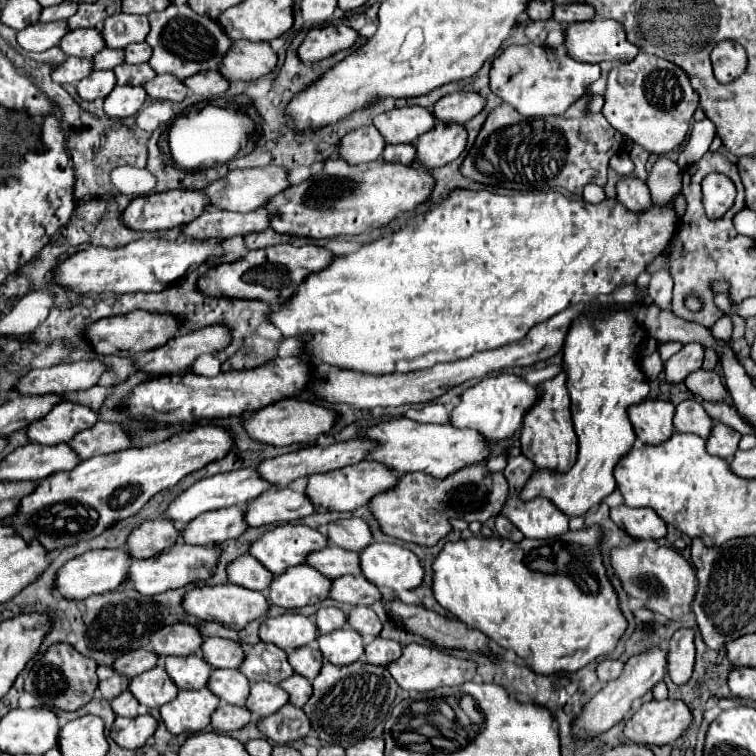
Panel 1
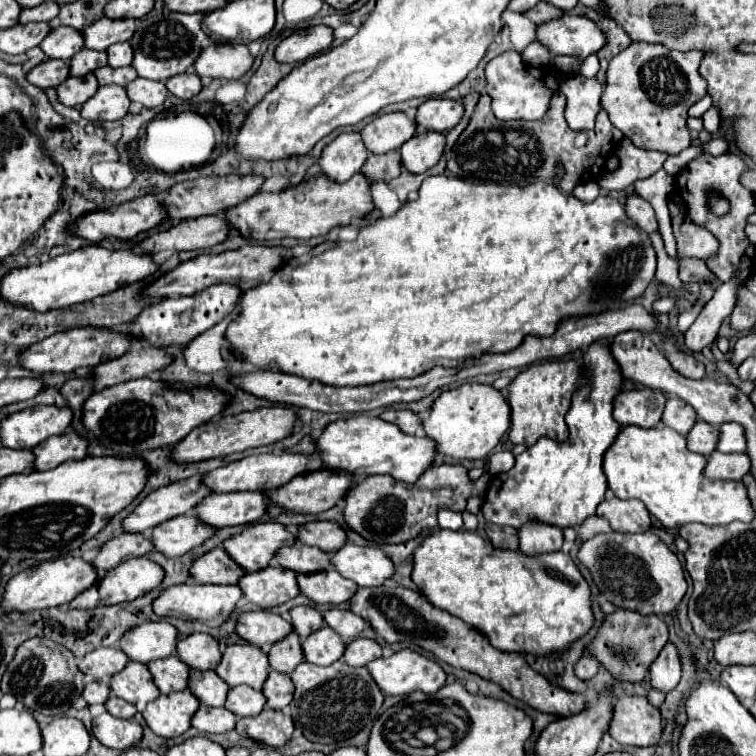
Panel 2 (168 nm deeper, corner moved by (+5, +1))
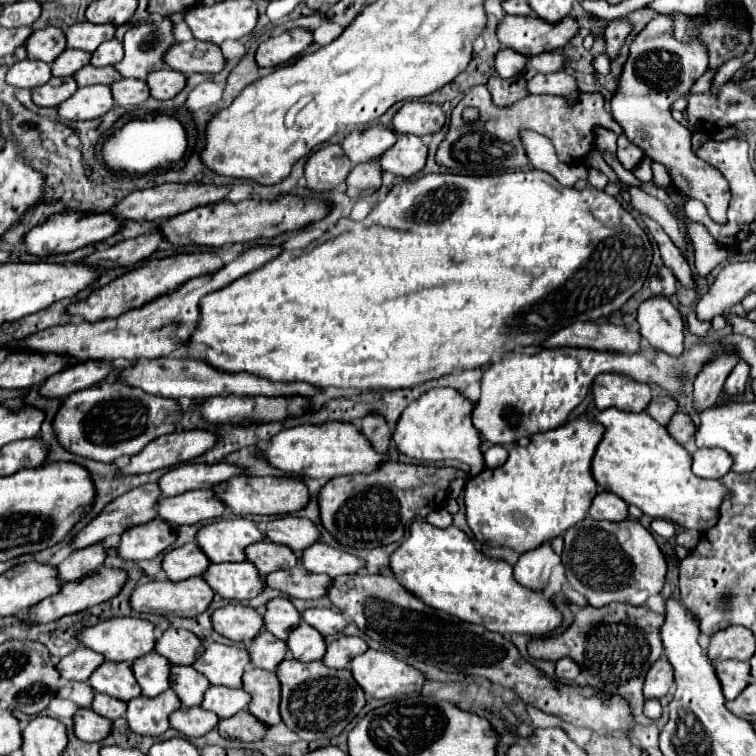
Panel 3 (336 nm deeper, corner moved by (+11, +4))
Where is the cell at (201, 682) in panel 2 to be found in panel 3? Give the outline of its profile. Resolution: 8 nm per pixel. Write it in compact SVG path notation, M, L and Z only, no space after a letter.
M172 667L170 681L184 707L200 705L200 701L204 699L202 693L206 693L206 689L210 687L210 681L202 673L196 673L196 669L192 667Z

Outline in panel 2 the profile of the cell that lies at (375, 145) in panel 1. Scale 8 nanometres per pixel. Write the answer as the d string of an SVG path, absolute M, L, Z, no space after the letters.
M358 132L340 134L334 142L330 142L322 150L320 170L326 178L334 182L346 182L360 172L366 158L368 158L368 152Z

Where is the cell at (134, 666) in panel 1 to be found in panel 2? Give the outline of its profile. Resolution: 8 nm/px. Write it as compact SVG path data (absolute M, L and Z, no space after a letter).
M98 648L90 654L86 654L78 668L92 680L104 680L110 678L114 672L120 672L126 666L126 654L118 652L118 648Z

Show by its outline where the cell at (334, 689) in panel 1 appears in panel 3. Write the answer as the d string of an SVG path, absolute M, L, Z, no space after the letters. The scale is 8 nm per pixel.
M284 659L276 675L282 683L282 721L304 741L328 743L332 737L338 737L366 705L366 695L360 685L356 685L350 669L328 669L322 661L300 663L296 659Z

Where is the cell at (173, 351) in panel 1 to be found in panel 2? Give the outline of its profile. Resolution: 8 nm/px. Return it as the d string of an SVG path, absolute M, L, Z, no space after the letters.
M130 346L128 352L120 358L102 362L94 366L90 378L94 390L102 390L120 382L146 378L152 372L162 370L172 362L172 356L166 352L158 352L158 348L142 348L142 346Z

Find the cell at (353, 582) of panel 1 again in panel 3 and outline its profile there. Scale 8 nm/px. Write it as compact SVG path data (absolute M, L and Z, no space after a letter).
M294 567L294 569L274 571L266 575L266 583L268 587L278 589L288 597L318 599L318 597L326 597L328 585L332 585L332 579L328 579L326 575L308 573L306 569Z

